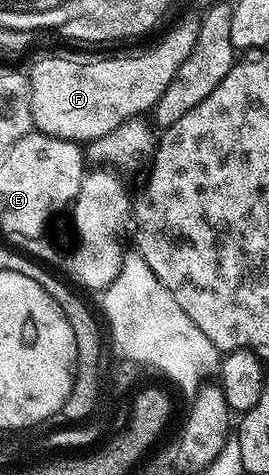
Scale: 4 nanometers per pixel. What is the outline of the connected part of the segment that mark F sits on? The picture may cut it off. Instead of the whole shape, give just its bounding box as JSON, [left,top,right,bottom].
[30,23,197,145]

